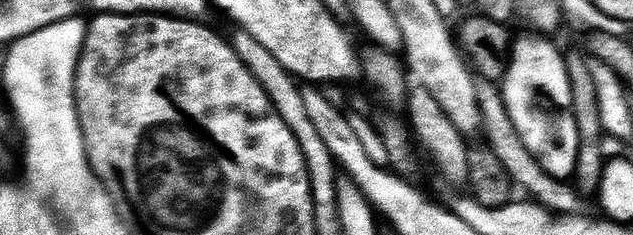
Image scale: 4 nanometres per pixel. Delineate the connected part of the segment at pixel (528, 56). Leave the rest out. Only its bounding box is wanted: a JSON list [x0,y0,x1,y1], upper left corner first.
[503,36,580,180]

